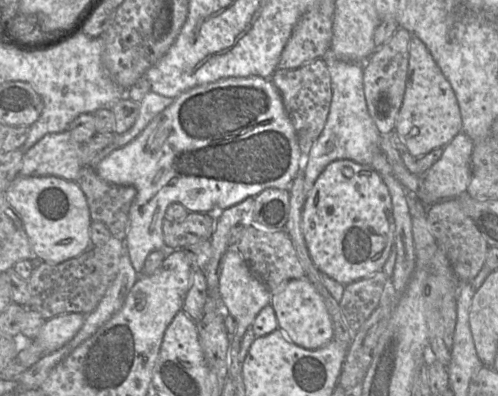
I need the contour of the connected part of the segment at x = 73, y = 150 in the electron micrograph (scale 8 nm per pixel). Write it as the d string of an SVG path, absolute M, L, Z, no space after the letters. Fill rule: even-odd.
M68 130L46 134L23 154L19 176L55 176L75 181L83 167L81 146L82 144L77 143Z

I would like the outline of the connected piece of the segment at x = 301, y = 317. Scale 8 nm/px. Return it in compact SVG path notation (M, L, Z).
M307 277L292 279L273 292L270 305L275 311L278 329L296 345L314 350L333 339L332 321L325 301Z

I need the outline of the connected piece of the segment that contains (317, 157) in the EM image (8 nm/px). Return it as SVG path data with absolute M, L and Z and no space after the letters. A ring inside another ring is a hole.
M331 48L323 60L331 77L332 101L323 131L312 146L307 160L304 159L305 199L318 176L329 163L335 160L348 159L371 166L374 156L381 152L379 148L380 133L369 115L365 100L364 63L339 60L333 55Z

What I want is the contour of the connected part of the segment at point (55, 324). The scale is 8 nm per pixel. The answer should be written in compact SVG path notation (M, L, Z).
M67 313L46 320L37 337L31 342L37 342L45 354L56 351L67 344L81 329L86 315L80 313Z

